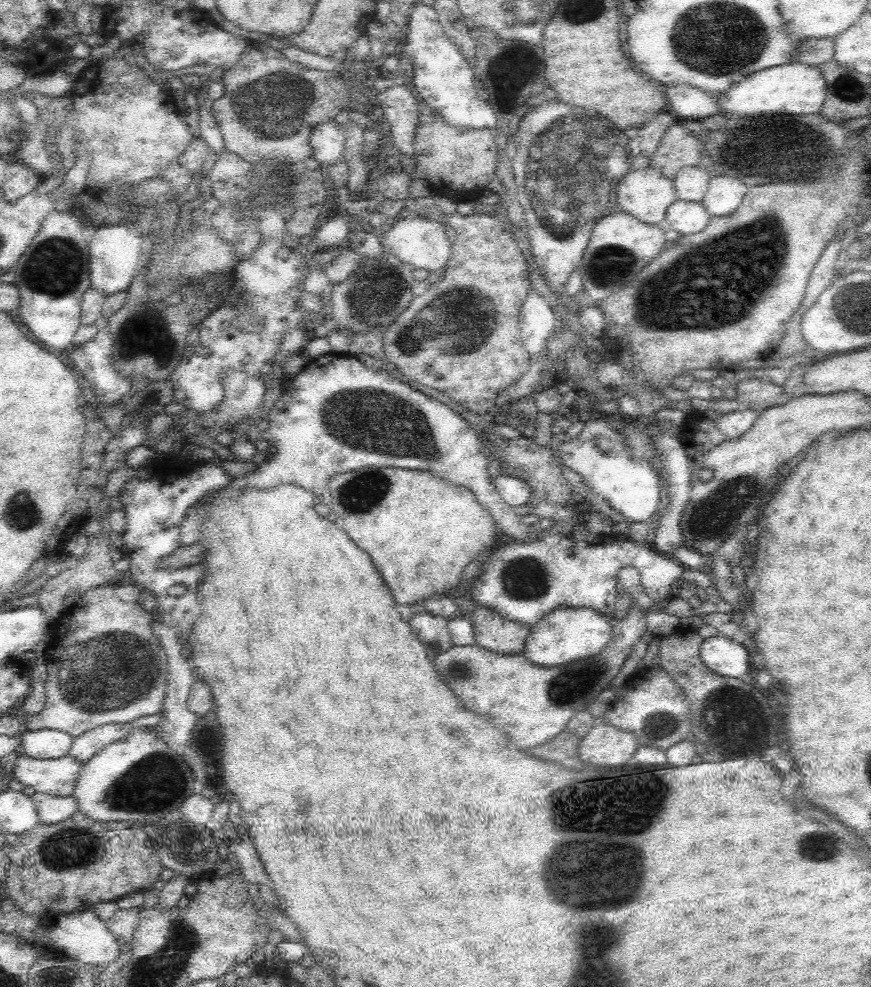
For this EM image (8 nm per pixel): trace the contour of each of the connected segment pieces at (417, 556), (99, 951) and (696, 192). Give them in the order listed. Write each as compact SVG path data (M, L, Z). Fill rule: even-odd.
M365 467L344 474L336 474L328 484L330 492L332 492L332 518L336 526L344 528L350 536L350 540L354 540L358 544L358 548L366 551L374 566L378 568L378 572L382 574L382 578L388 588L392 590L392 596L398 604L413 605L418 602L422 603L426 598L436 595L446 595L448 590L454 588L462 578L462 573L469 562L472 562L478 556L479 552L488 551L496 545L494 536L496 536L496 525L492 515L476 500L474 493L466 486L452 485L452 483L444 481L444 479L431 475L426 470L406 470L405 468L398 469L394 467Z
M72 912L72 914L60 914L49 922L48 939L51 947L63 953L66 958L77 962L82 966L108 967L119 958L122 944L108 930L104 920L101 920L94 912Z
M700 165L682 167L673 178L677 198L701 202L709 184L709 172Z

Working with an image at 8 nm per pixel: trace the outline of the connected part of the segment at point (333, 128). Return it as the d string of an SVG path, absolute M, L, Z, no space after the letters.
M335 120L314 126L314 130L310 134L309 145L313 158L321 164L327 164L330 167L338 160L342 161L345 150L343 127Z

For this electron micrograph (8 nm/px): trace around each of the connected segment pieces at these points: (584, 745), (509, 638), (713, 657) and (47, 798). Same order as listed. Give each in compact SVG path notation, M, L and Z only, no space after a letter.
M600 720L581 737L578 754L586 765L622 766L638 747L634 734Z
M477 605L469 618L478 646L502 654L520 654L530 632L530 625L520 625L498 615L494 610Z
M712 636L702 642L699 649L701 661L716 674L740 678L748 674L752 664L746 646L734 642L734 638Z
M34 792L34 801L38 819L43 824L53 824L66 820L78 812L78 803L74 796L52 796L45 792Z

